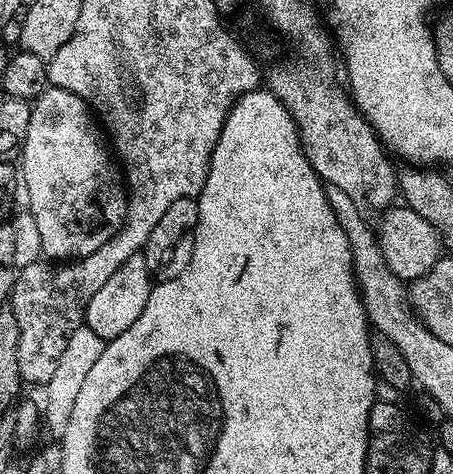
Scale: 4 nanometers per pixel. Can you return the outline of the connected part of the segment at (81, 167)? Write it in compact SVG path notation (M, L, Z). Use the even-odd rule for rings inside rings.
M48 87L40 96L34 98L28 123L28 139L24 139L20 158L20 181L21 184L22 181L26 184L25 204L32 219L36 219L42 251L47 258L86 257L96 251L96 247L100 247L105 238L114 237L126 220L128 189L124 184L123 174L104 140L103 130L95 114L86 101L72 91Z

